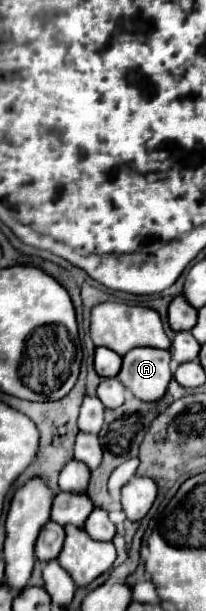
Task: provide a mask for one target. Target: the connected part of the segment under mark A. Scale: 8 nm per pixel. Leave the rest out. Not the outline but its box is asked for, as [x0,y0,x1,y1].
[118,347,172,401]

